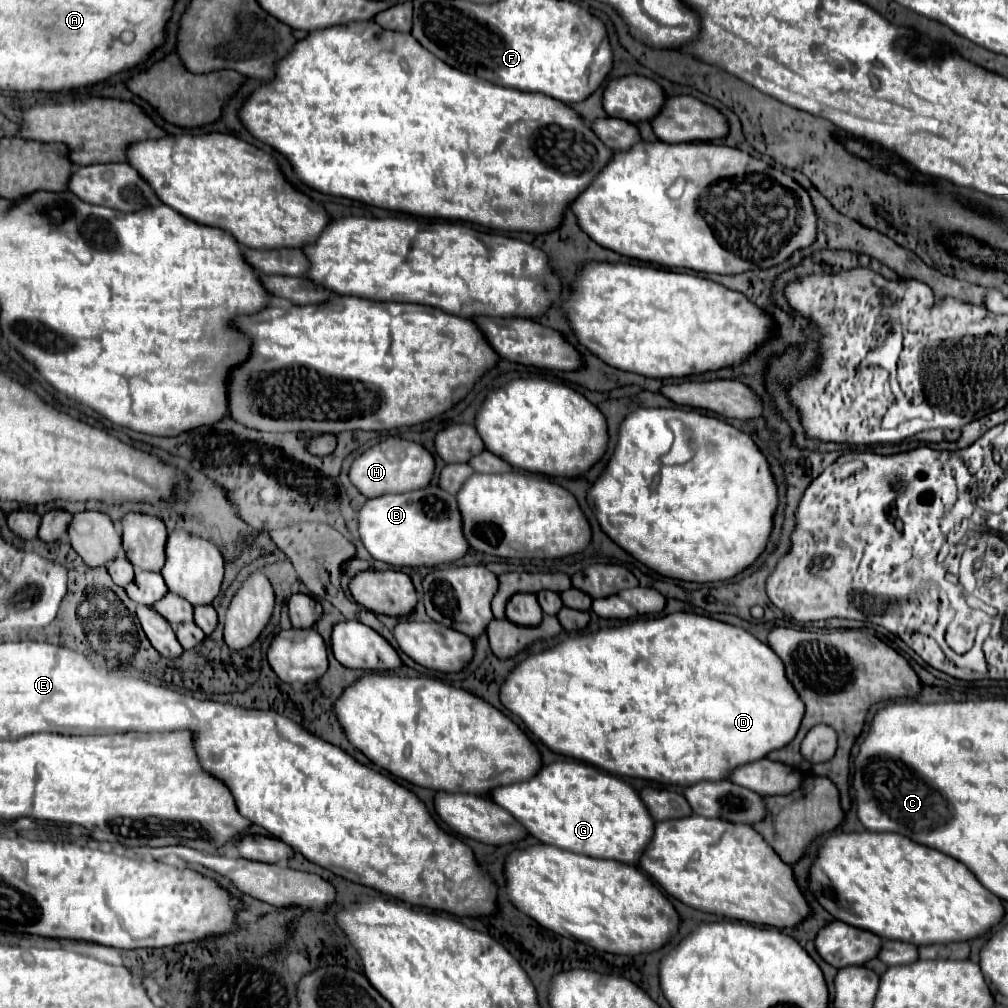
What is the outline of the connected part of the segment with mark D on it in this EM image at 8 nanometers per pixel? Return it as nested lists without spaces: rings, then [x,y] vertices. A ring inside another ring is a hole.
[[[674,612],[668,616],[652,618],[652,620],[636,620],[632,624],[616,626],[616,628],[602,628],[594,634],[586,636],[570,636],[564,642],[556,644],[550,650],[538,652],[534,656],[528,656],[502,684],[500,690],[500,700],[502,704],[518,714],[522,722],[532,730],[550,750],[576,758],[580,762],[586,762],[590,766],[602,768],[614,776],[628,776],[628,778],[642,778],[642,780],[656,780],[660,784],[670,784],[670,786],[692,786],[698,782],[720,782],[728,780],[728,776],[744,764],[756,762],[766,758],[772,750],[784,748],[788,742],[794,740],[800,722],[804,718],[804,702],[800,694],[794,690],[792,682],[786,678],[784,664],[776,652],[754,638],[750,632],[744,628],[732,626],[718,622],[708,616],[698,616],[690,612]]]

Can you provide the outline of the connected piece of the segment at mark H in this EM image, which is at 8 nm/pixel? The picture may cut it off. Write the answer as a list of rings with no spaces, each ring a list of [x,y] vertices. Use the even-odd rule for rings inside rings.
[[[390,438],[366,450],[352,464],[350,480],[366,498],[376,498],[382,494],[404,494],[418,488],[426,488],[432,482],[434,468],[436,468],[436,460],[424,446],[402,438]]]

